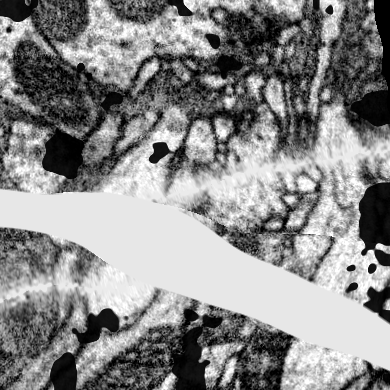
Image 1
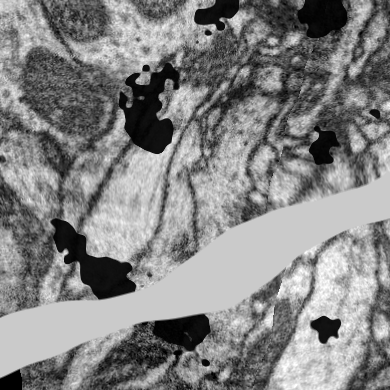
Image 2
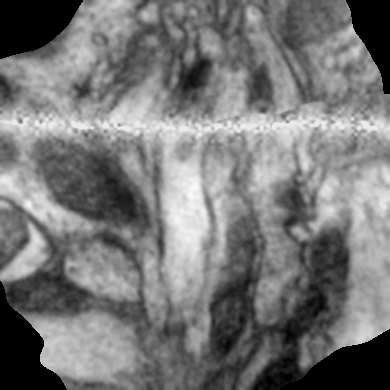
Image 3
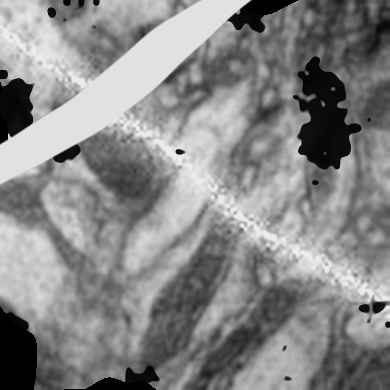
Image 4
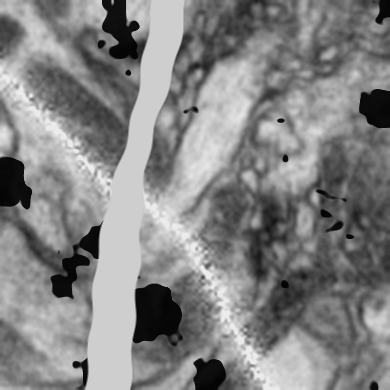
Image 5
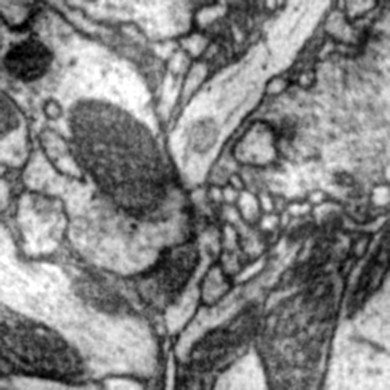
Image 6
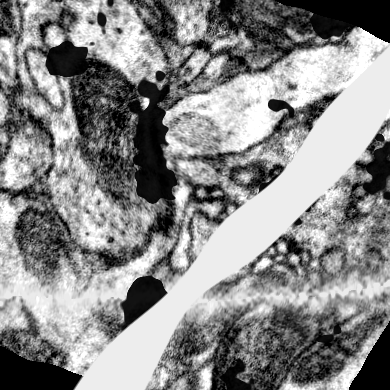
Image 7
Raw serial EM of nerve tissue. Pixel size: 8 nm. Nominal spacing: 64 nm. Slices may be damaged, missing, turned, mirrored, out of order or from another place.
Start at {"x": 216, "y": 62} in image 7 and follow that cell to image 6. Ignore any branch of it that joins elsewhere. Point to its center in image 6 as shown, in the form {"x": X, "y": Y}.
{"x": 198, "y": 74}

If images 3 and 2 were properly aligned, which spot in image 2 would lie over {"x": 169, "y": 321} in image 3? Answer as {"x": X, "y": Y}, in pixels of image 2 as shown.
{"x": 70, "y": 279}

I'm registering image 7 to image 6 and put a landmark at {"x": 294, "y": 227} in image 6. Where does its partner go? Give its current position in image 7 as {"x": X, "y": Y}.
{"x": 272, "y": 273}

